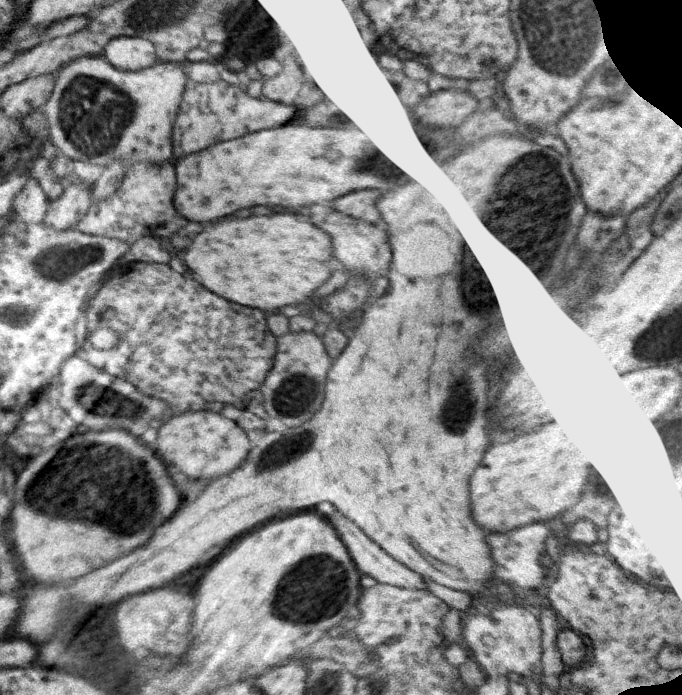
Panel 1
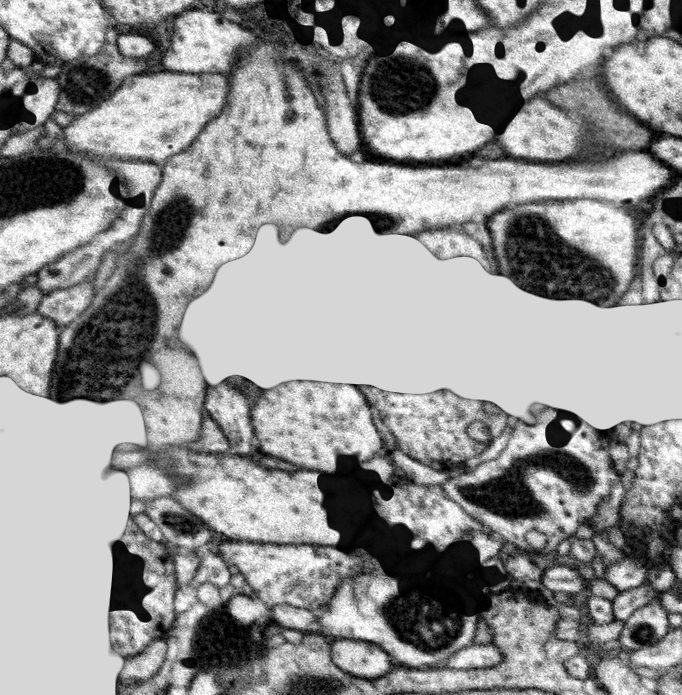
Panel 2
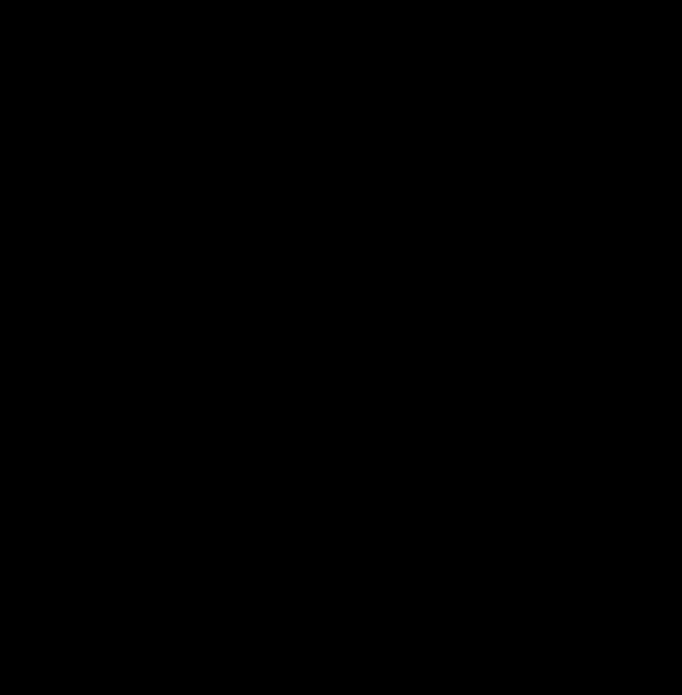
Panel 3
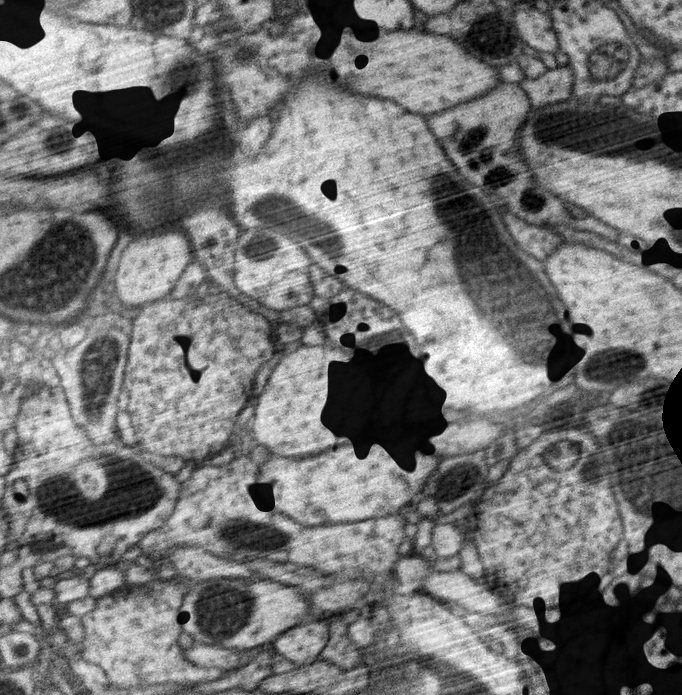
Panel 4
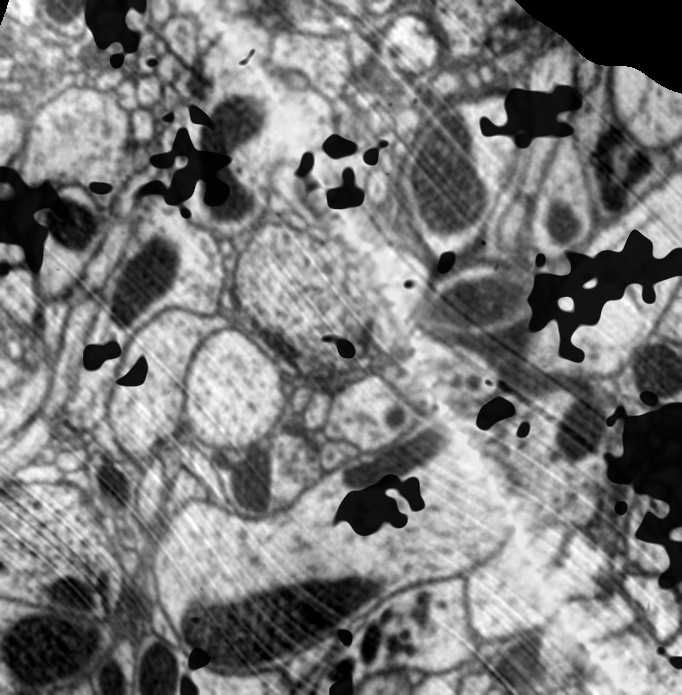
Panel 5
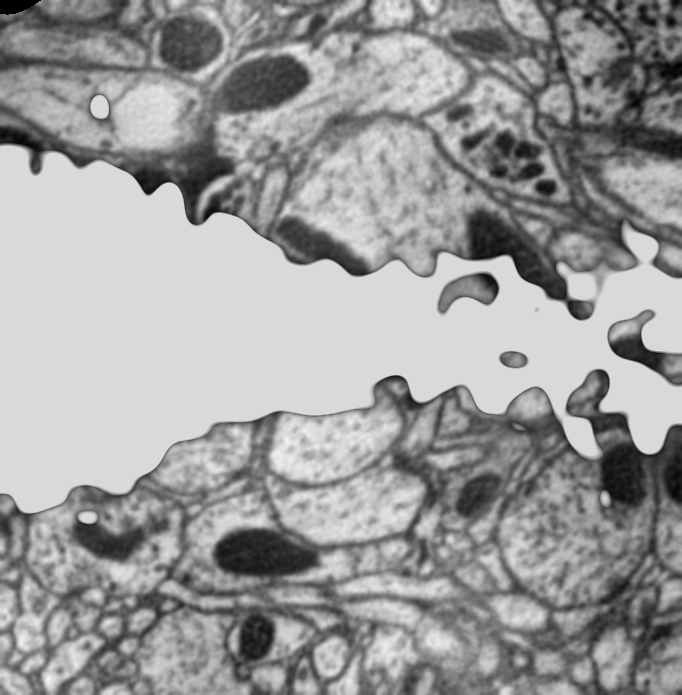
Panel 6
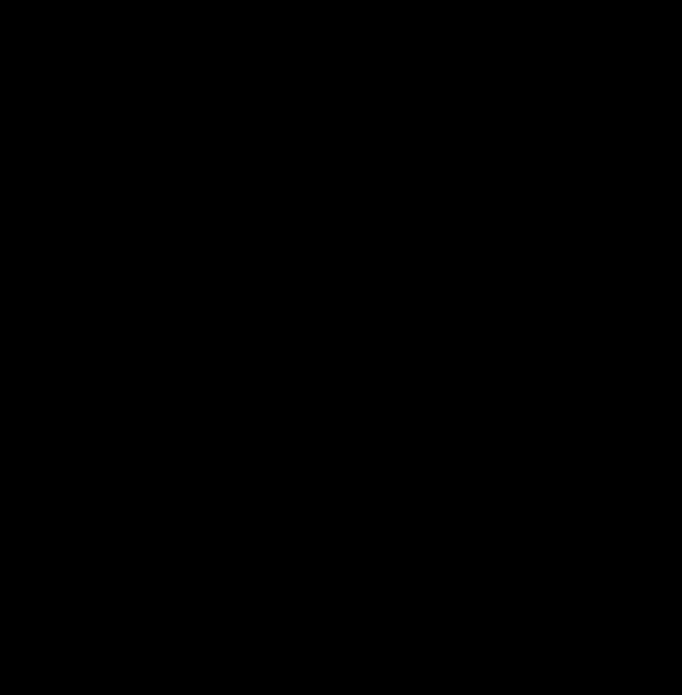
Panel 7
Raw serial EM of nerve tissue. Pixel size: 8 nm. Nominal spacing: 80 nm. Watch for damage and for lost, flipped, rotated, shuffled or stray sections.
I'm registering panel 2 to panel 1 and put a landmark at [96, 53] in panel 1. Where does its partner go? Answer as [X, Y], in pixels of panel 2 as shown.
[401, 667]

